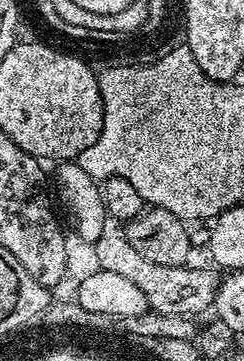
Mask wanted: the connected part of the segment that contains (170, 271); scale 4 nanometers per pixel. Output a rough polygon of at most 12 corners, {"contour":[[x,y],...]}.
{"contour":[[123,234],[92,245],[96,267],[139,286],[150,312],[197,318],[213,308],[212,267],[161,266]]}

